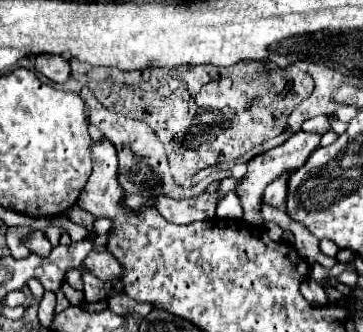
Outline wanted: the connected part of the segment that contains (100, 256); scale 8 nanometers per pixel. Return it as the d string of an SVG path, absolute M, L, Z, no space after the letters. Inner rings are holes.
M91 250L81 266L85 270L89 270L93 276L97 276L99 280L103 280L103 282L117 280L123 274L121 264L107 250Z

